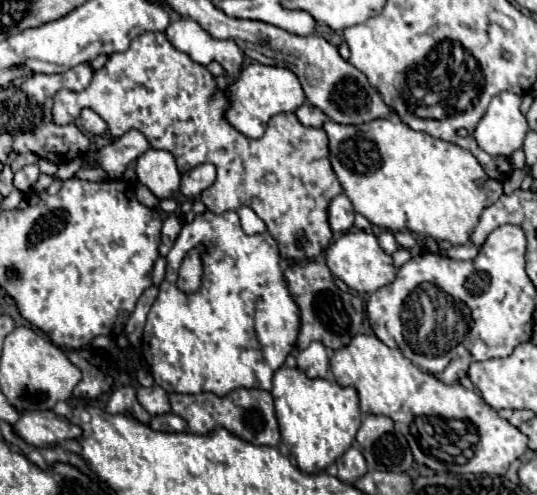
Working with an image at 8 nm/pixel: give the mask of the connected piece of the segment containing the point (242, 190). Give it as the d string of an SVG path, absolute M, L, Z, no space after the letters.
M146 32L134 38L126 52L114 52L104 68L94 72L94 78L86 90L58 90L54 94L52 120L60 126L70 124L86 106L96 110L108 122L110 134L114 138L120 138L128 130L140 130L152 148L172 152L180 172L186 172L200 162L214 164L218 178L212 188L202 194L204 206L216 214L226 210L240 210L240 206L250 206L258 218L264 220L268 232L278 242L282 258L304 262L322 254L330 244L332 230L328 224L328 204L344 190L330 164L326 132L322 128L302 126L294 112L282 112L270 118L260 140L254 142L246 138L226 120L224 114L226 108L230 108L230 100L226 100L226 94L218 90L214 76L202 64L196 64L188 54L176 50L164 32Z

